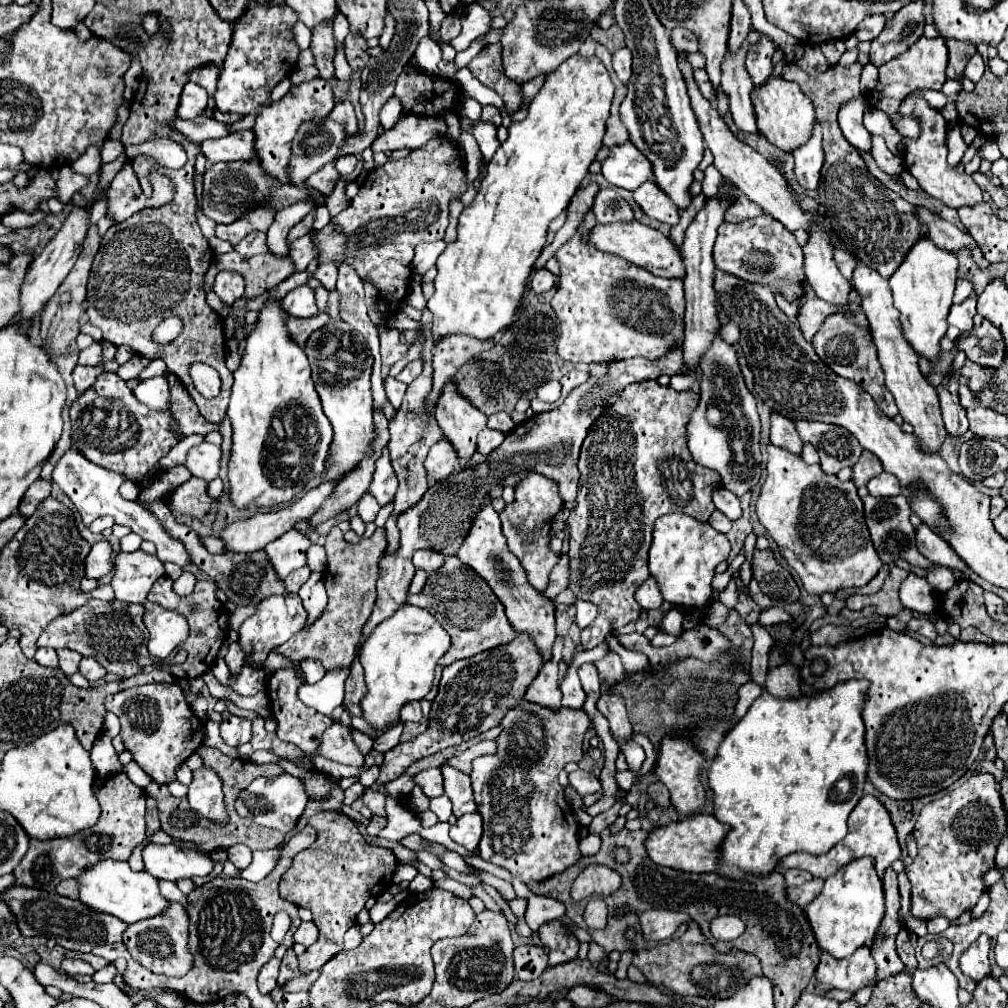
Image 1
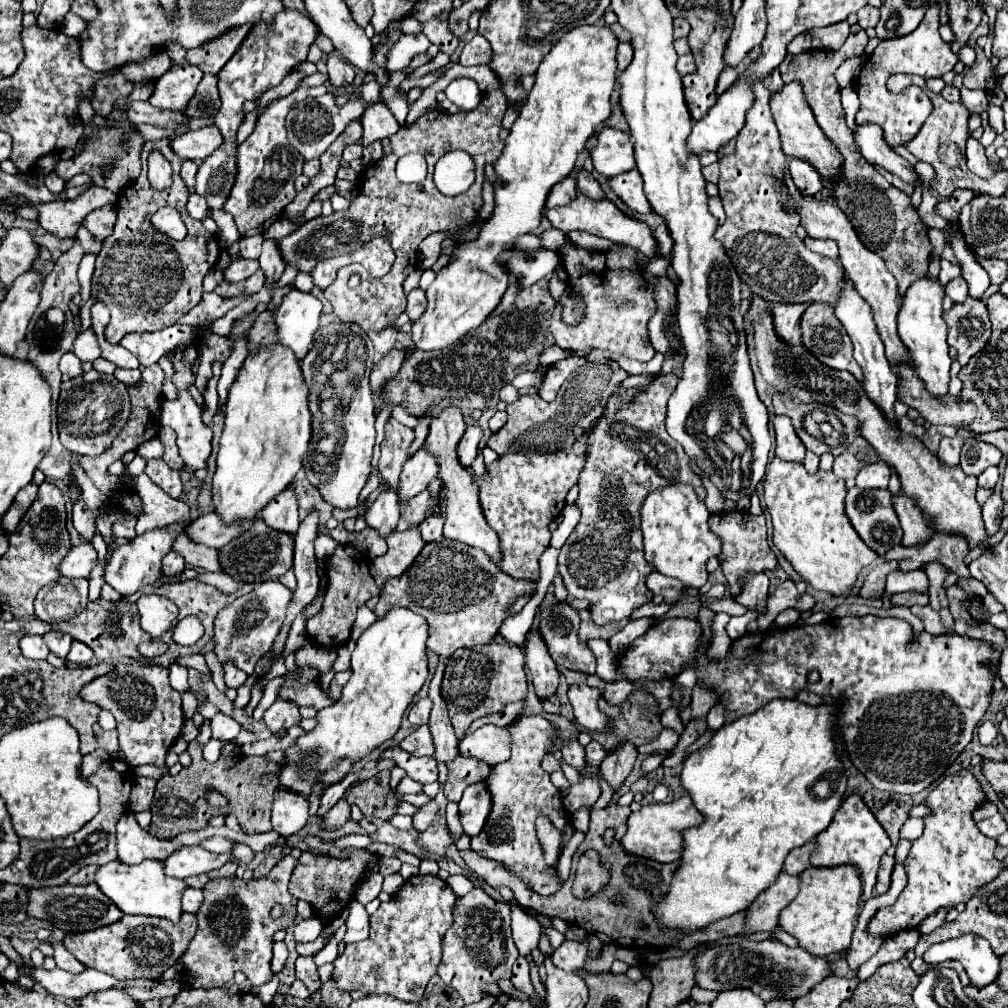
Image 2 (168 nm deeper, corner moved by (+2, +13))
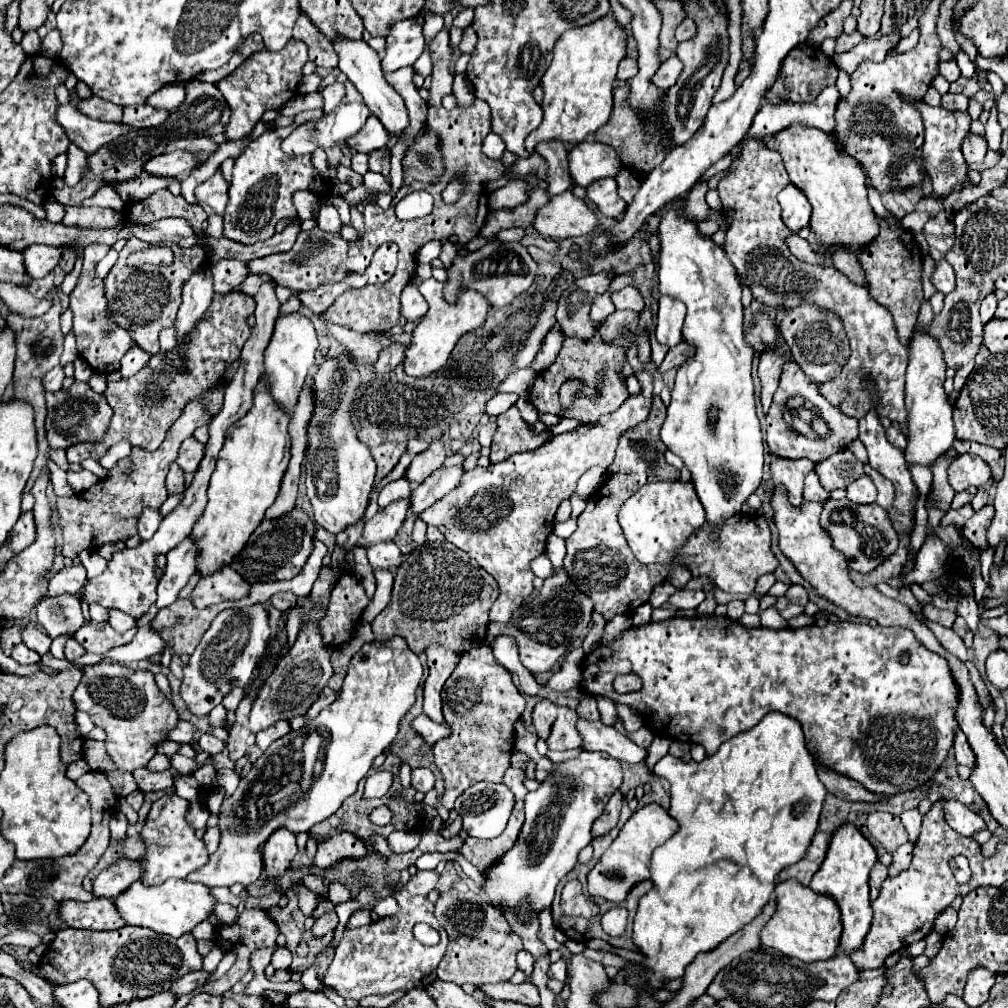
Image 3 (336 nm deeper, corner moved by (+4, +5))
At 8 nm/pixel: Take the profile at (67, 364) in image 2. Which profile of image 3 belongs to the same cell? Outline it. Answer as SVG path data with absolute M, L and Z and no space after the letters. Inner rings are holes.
M56 366L54 370L50 370L44 378L42 378L42 386L44 390L48 392L58 392L62 388L62 382L64 382L64 370L60 366Z

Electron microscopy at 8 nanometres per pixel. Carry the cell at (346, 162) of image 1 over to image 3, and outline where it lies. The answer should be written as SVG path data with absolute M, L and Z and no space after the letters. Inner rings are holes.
M356 154L356 156L352 156L350 168L352 168L354 172L358 172L358 174L366 174L366 172L370 170L370 168L368 168L368 154Z

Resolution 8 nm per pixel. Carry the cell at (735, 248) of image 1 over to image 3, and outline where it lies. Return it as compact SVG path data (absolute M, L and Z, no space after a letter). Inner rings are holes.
M748 140L742 148L742 154L738 160L732 162L730 166L730 174L724 176L718 184L718 194L722 200L722 216L730 216L732 226L726 232L726 244L724 244L724 252L728 254L732 266L736 268L736 274L740 278L742 284L746 284L754 298L762 300L764 306L792 306L796 302L802 300L810 300L812 304L818 304L822 308L832 308L834 312L838 312L838 316L844 322L848 340L850 340L850 348L852 354L848 358L848 362L844 364L842 372L820 384L818 392L832 404L836 406L842 414L850 416L850 418L862 418L866 416L868 410L876 410L878 416L886 416L892 422L898 422L902 426L906 426L906 406L904 406L904 376L906 376L906 360L908 360L908 350L902 348L894 322L890 320L890 312L886 312L886 308L882 308L868 292L866 286L858 286L854 282L850 282L850 278L846 278L844 274L840 274L836 268L832 266L818 266L818 264L804 264L800 260L794 260L794 256L790 256L790 252L786 252L784 246L784 238L790 236L792 232L782 224L782 216L780 216L780 204L776 200L778 192L784 190L788 186L788 176L786 176L786 168L782 164L782 158L774 152L768 152L766 144L762 142L754 142ZM870 378L874 382L874 390L868 394L862 386L864 380Z

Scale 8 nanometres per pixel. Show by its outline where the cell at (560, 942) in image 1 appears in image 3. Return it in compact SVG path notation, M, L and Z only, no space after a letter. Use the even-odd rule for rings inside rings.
M560 958L560 960L554 962L554 964L550 964L548 978L554 978L554 980L560 980L560 982L566 982L566 960L564 960L564 958Z

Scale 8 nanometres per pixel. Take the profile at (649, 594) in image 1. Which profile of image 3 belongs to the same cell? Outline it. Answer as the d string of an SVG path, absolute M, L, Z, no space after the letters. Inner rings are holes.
M676 590L676 594L670 596L670 606L676 610L688 610L688 608L698 608L700 602L704 600L702 590Z

